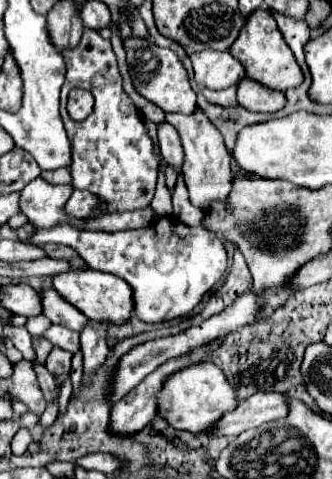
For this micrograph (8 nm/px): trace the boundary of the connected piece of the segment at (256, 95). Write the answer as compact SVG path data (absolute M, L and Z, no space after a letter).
M242 79L238 83L238 105L252 113L276 113L286 105L282 91L260 85L252 79Z

